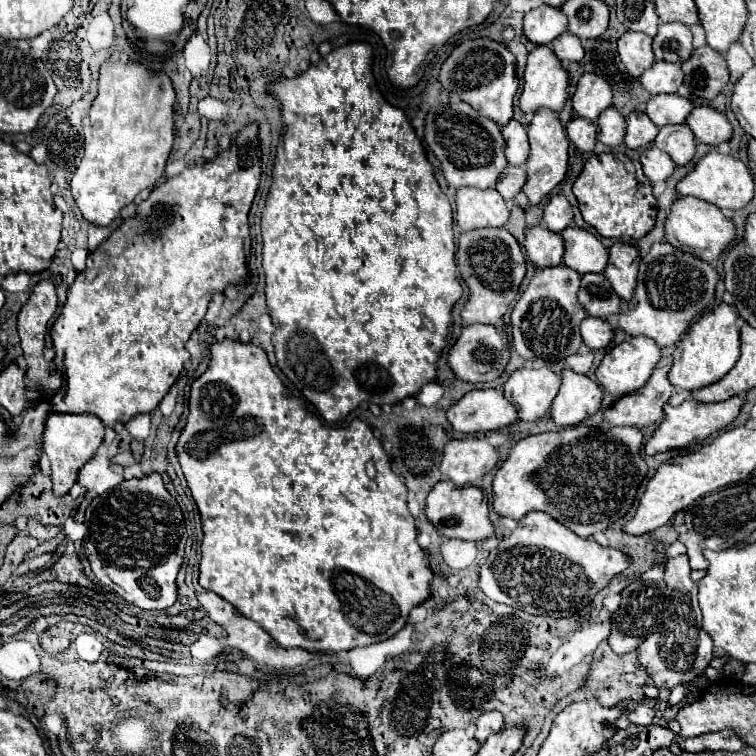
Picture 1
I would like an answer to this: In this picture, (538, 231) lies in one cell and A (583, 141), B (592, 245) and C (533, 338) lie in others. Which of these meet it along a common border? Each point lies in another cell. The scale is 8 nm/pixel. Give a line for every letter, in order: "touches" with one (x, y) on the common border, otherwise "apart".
A: apart
B: touches (564, 247)
C: touches (548, 266)

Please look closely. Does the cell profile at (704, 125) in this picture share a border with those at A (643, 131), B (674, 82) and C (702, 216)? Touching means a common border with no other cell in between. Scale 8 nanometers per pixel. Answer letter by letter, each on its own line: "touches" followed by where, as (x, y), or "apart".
A: apart
B: apart
C: apart

